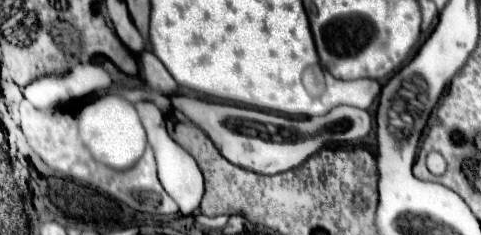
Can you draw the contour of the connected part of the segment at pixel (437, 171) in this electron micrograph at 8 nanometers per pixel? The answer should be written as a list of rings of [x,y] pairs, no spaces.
[[[431,151],[426,156],[426,166],[432,175],[441,177],[445,171],[447,171],[447,161],[441,153],[437,151]]]

